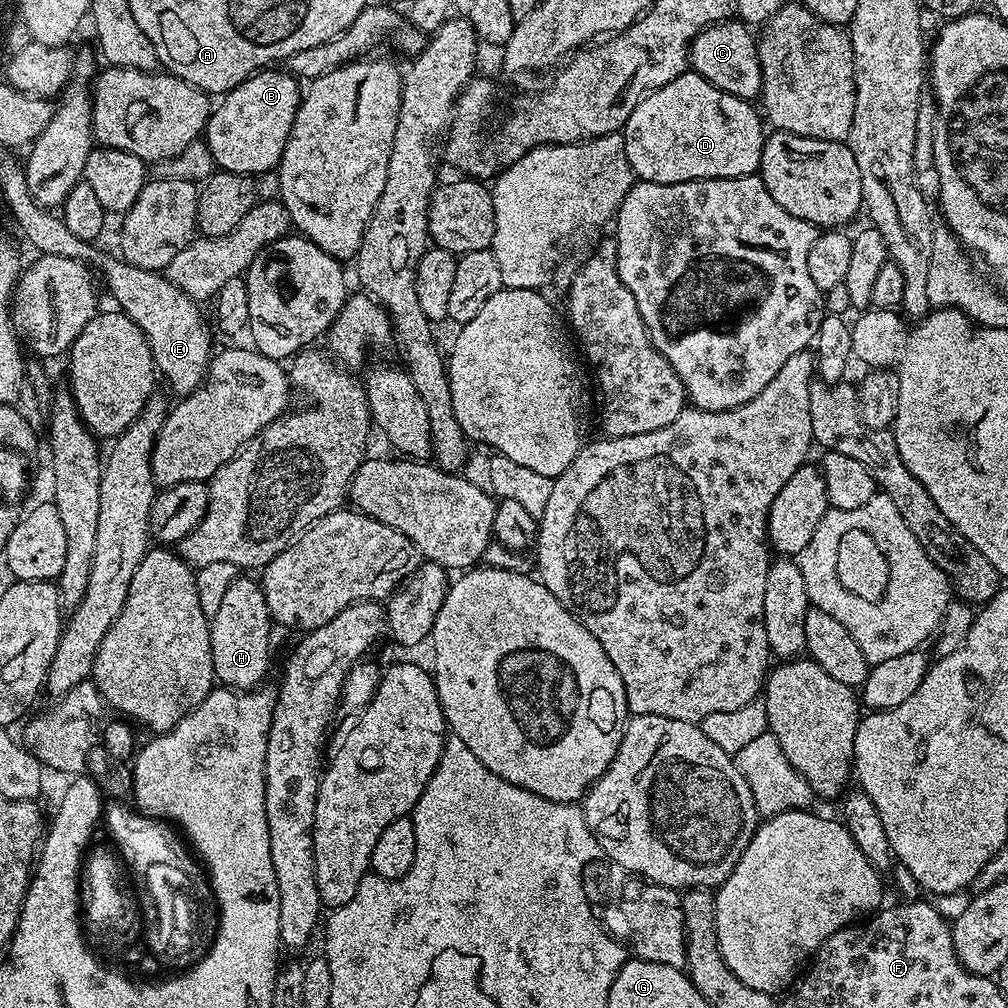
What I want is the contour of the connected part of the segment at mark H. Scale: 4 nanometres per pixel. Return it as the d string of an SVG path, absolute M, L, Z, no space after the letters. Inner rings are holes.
M237 578L234 582L230 582L230 586L226 589L226 594L222 597L222 602L218 606L218 614L210 617L208 629L210 630L210 654L212 655L212 675L223 687L233 690L255 690L265 683L264 675L268 672L268 651L272 648L272 640L268 635L274 629L274 621L272 615L268 613L268 607L264 601L264 592L260 589L259 583L255 579L244 580L244 578Z

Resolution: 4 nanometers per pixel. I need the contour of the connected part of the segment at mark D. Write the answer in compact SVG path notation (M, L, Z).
M689 70L681 76L675 76L670 82L666 82L666 86L644 96L642 102L634 106L634 114L630 114L630 118L624 123L624 149L633 177L646 182L673 184L753 175L760 166L766 131L764 132L761 113L757 109L756 113L752 107L749 101L718 90L697 72Z

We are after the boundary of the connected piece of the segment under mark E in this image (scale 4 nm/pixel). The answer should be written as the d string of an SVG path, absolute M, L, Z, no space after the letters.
M113 256L101 258L100 272L104 275L113 298L120 303L117 304L119 311L125 312L140 327L142 334L146 334L146 342L152 351L152 361L156 364L159 379L163 383L165 380L169 390L177 392L177 397L187 396L204 380L208 361L214 355L213 333L210 328L208 333L208 328L204 325L201 305L174 287L160 272L142 270L138 266L127 264L123 258Z

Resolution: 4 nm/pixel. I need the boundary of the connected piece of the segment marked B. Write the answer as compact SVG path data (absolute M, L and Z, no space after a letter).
M261 70L249 76L236 88L223 93L221 100L224 101L211 109L206 125L206 143L212 163L219 171L255 178L279 165L294 126L302 88L291 72L272 71L276 70Z

